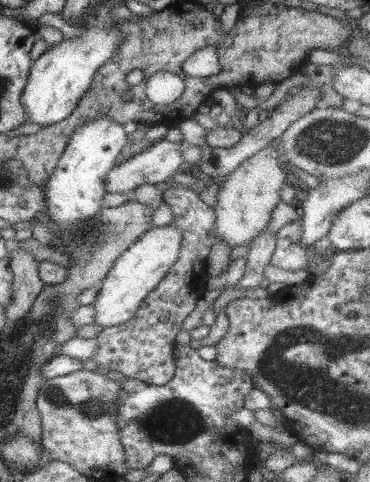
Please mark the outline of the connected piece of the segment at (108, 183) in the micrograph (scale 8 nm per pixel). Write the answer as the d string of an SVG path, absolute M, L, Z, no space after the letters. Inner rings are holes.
M163 139L117 166L113 164L103 178L105 192L132 194L141 184L154 185L170 179L183 166L179 144Z

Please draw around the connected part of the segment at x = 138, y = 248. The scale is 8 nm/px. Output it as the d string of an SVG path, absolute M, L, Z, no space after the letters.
M171 224L150 228L115 259L111 269L99 284L95 301L90 305L95 312L92 323L103 329L127 322L134 316L136 308L141 305L145 296L177 260L181 246L181 231L183 230Z

